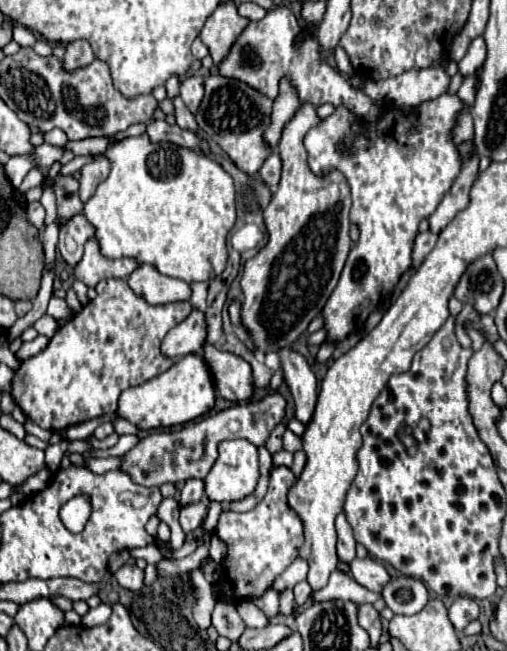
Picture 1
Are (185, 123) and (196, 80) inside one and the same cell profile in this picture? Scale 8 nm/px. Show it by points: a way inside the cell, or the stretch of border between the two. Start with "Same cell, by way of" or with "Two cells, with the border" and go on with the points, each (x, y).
Two cells, with the border (179, 94), (180, 97), (183, 99), (183, 102), (186, 104), (186, 107), (188, 107), (188, 109), (193, 114), (195, 114)

